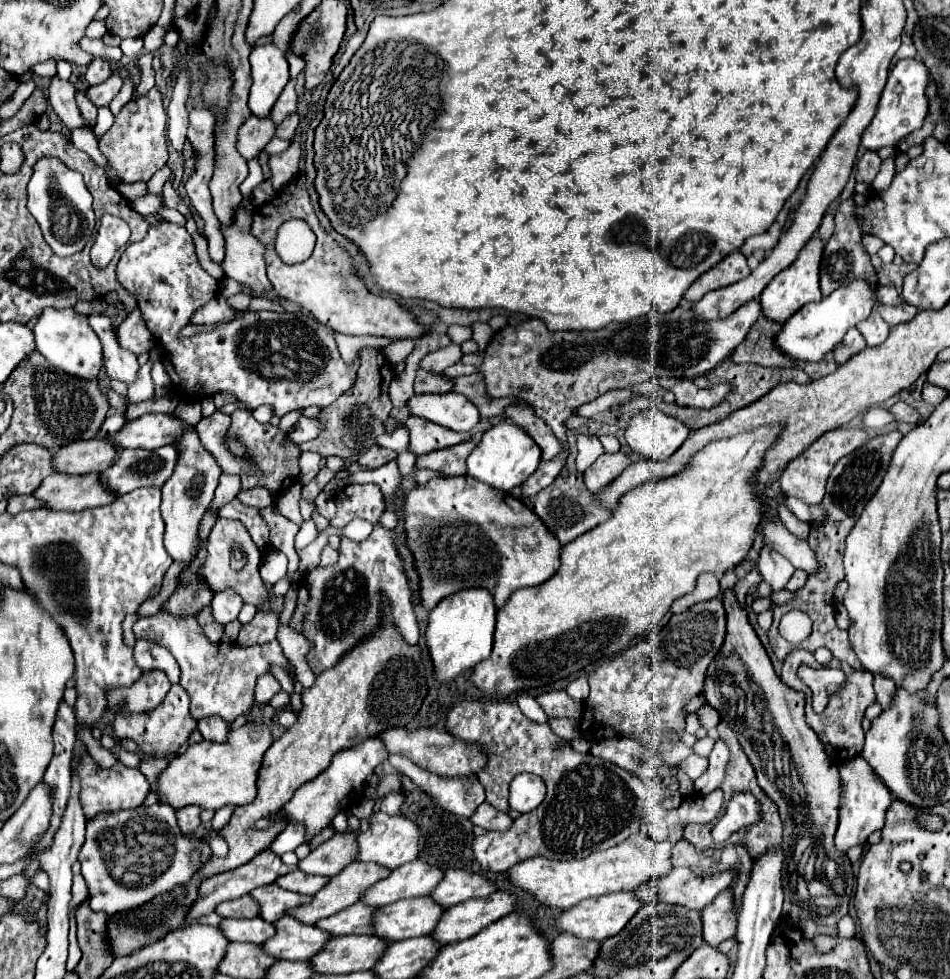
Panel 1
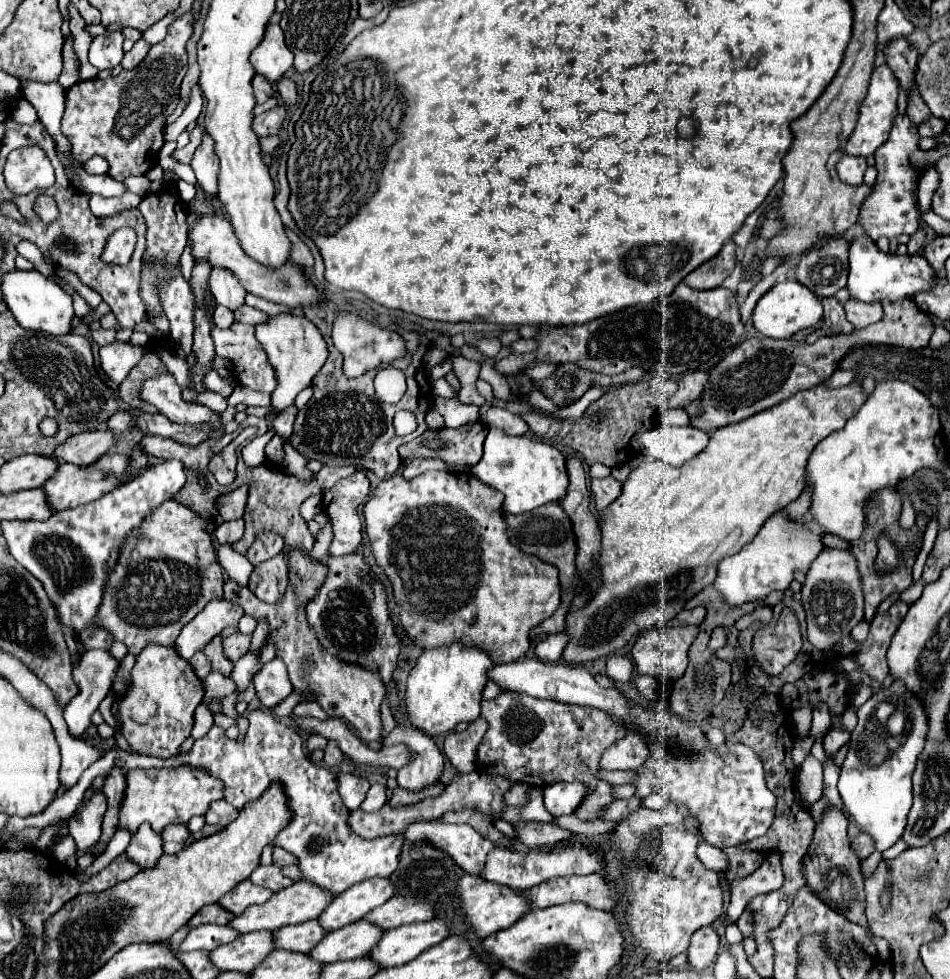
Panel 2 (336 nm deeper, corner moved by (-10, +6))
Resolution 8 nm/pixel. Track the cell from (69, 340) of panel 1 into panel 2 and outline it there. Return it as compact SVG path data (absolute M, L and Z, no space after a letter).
M15 269L11 273L3 275L1 283L3 299L9 307L9 311L15 315L17 323L23 329L33 329L33 331L43 331L47 335L69 335L73 331L73 303L71 297L53 281L45 279L39 271L21 271Z

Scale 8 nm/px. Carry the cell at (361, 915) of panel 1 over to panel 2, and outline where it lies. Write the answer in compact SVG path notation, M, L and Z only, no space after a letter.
M313 919L313 921L281 927L273 935L275 935L277 949L309 953L327 935L327 931L321 927L321 923L317 919Z

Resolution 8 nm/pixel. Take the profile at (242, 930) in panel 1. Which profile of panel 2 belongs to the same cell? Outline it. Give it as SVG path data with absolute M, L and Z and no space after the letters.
M205 923L199 925L195 929L189 931L189 935L185 937L185 941L181 943L179 951L195 951L195 949L205 949L205 951L213 951L219 945L231 943L233 939L237 939L241 933L229 925L217 925L217 923Z

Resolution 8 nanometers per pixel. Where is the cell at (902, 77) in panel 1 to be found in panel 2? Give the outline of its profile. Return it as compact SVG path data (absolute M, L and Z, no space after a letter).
M889 65L875 67L875 71L871 75L871 83L869 83L867 97L861 103L857 127L855 127L855 131L849 137L849 143L845 147L845 153L867 157L867 155L873 155L889 139L893 121L897 117L897 97L899 97L899 79L891 71L891 67Z

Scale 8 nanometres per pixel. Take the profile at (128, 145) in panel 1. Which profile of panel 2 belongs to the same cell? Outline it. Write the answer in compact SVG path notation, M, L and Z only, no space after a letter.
M185 13L133 71L121 71L117 77L107 79L95 77L69 87L61 133L69 139L71 151L81 163L93 155L101 155L109 161L109 175L117 181L125 181L129 175L145 175L157 165L155 161L165 143L165 121L179 103L179 85L187 71L185 43L191 35L193 15Z

